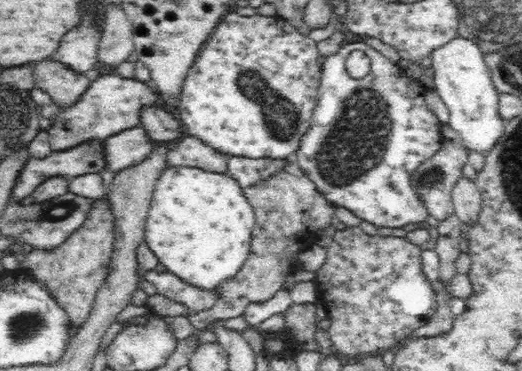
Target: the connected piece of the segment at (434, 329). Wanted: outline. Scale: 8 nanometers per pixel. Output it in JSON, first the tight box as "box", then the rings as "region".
{"box":[406,280,455,342],"region":[[[438,280],[436,286],[436,311],[434,316],[430,318],[428,324],[416,328],[410,336],[406,336],[406,342],[409,340],[418,339],[420,337],[430,337],[448,332],[452,328],[455,314],[451,311],[451,289],[448,287],[448,282]]]}

